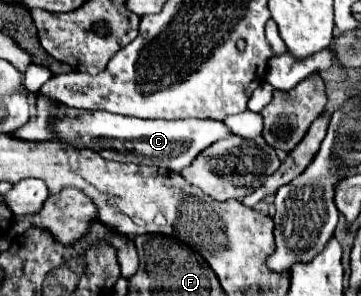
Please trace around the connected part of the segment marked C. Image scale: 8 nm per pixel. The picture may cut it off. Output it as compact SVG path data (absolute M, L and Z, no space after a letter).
M54 106L54 110L62 114L62 120L54 122L54 130L58 130L58 142L74 146L76 150L90 148L104 160L162 166L174 172L182 172L182 168L190 166L196 156L214 142L232 136L232 130L222 120L212 118L140 120L102 110L94 110L94 114L82 114L82 110L70 110L68 106Z

